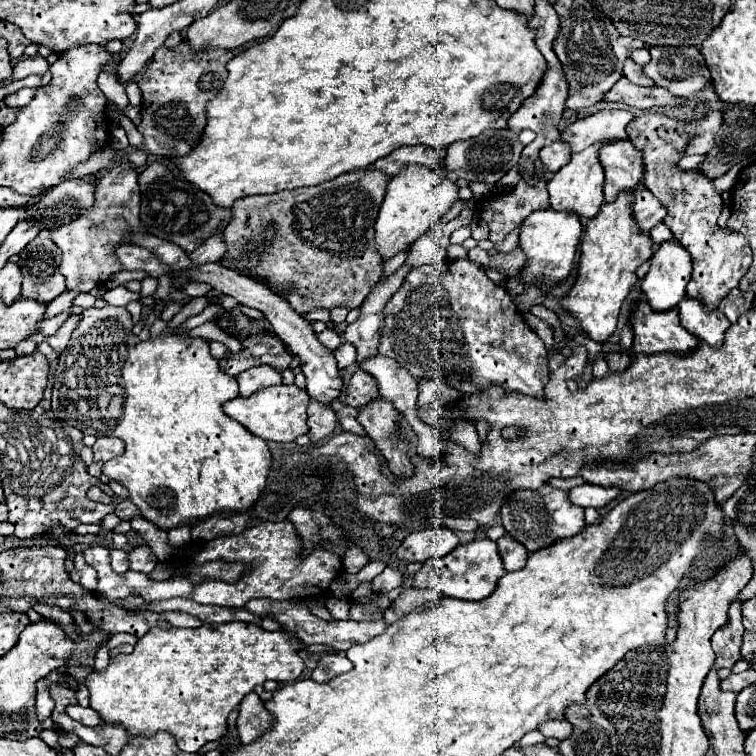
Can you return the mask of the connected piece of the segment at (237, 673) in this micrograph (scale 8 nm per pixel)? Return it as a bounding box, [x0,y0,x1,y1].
[86,622,304,752]

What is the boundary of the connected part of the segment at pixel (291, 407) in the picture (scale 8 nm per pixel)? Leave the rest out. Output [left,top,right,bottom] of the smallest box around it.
[224,384,310,442]

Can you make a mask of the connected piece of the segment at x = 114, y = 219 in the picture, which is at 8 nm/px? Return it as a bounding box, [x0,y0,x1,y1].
[52,164,144,292]

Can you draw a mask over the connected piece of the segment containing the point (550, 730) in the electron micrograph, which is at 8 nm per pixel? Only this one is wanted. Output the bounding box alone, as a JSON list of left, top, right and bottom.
[538,720,572,740]

